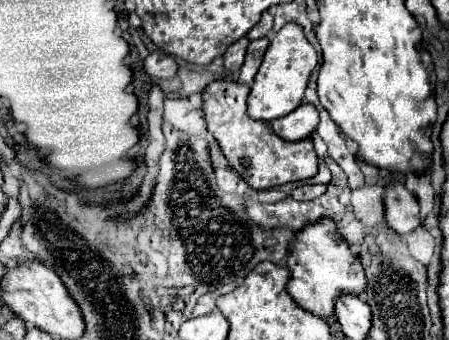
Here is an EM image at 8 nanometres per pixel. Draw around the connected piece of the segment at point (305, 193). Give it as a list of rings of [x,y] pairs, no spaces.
[[[315,184],[315,186],[301,186],[301,188],[295,188],[291,192],[291,196],[295,200],[313,200],[313,198],[319,198],[323,192],[327,190],[327,184]]]

